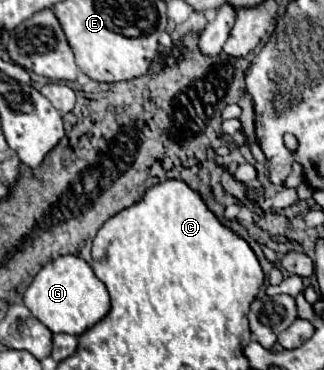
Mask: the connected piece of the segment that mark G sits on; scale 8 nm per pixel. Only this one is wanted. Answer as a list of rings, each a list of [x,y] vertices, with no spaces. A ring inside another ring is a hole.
[[[63,255],[55,261],[47,263],[27,287],[23,301],[27,309],[37,317],[51,333],[67,333],[67,335],[81,335],[87,327],[93,327],[103,315],[107,315],[109,307],[109,293],[107,287],[97,279],[91,265],[75,255]]]

